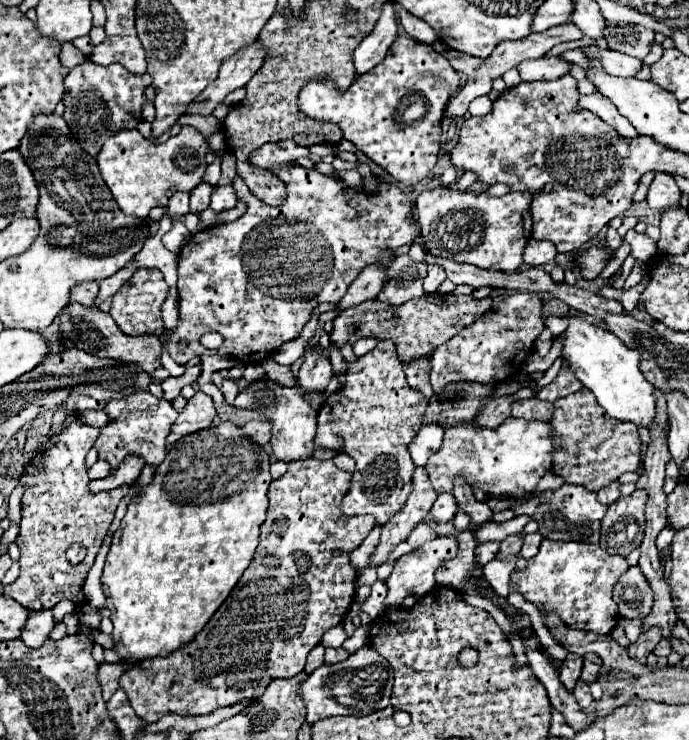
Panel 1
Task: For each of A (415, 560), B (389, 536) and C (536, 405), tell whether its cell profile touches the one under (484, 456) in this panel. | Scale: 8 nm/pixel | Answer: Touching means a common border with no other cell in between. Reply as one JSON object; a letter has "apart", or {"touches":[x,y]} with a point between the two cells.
{"A":"apart","B":{"touches":[430,481]},"C":{"touches":[530,419]}}

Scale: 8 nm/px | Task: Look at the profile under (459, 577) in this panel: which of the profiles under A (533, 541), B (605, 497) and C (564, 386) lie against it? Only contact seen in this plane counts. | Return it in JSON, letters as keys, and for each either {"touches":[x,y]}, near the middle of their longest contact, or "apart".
{"A":"apart","B":"apart","C":"apart"}

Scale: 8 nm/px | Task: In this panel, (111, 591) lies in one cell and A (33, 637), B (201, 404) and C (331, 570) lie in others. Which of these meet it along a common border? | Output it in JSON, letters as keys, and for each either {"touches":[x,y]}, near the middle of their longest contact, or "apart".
{"A":"apart","B":{"touches":[190,433]},"C":{"touches":[228,595]}}

